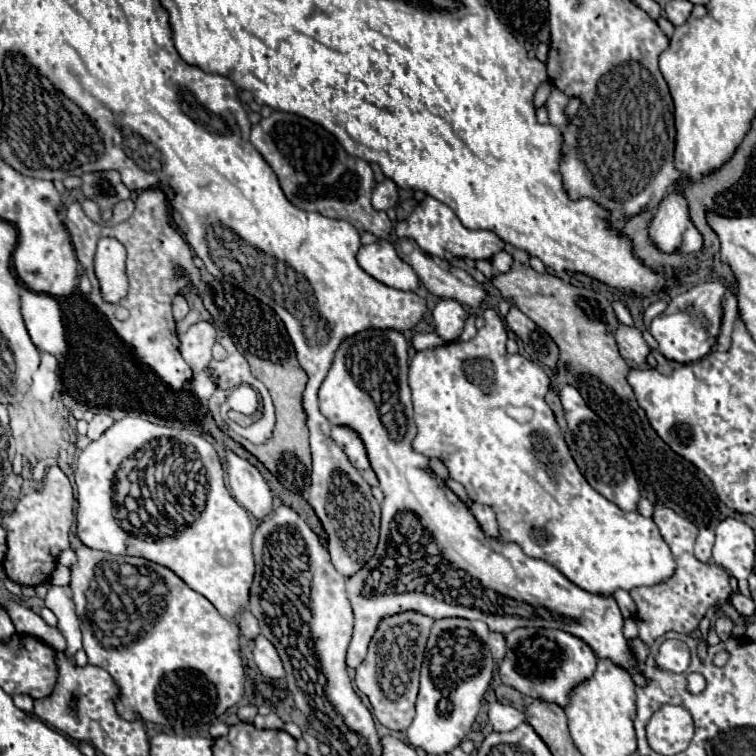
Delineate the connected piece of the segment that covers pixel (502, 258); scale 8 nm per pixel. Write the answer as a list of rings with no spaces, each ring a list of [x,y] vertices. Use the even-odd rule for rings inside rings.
[[[501,251],[501,253],[497,253],[495,257],[493,257],[493,271],[495,273],[507,273],[509,269],[511,269],[511,265],[513,265],[513,257],[509,255],[509,253],[505,253],[505,251]]]

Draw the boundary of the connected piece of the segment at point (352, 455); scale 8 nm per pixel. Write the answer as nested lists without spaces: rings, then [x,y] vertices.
[[[335,425],[331,429],[331,437],[333,441],[347,453],[349,461],[359,469],[367,469],[369,467],[369,457],[367,457],[367,451],[365,451],[365,445],[361,441],[361,437],[357,435],[357,431],[353,431],[351,427],[345,427],[345,425]]]

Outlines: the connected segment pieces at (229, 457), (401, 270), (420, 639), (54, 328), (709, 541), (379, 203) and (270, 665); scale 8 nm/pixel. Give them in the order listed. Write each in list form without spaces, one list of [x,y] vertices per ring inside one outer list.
[[[225,451],[225,473],[229,477],[229,489],[233,499],[253,513],[257,519],[267,517],[273,509],[273,493],[261,473],[233,451]]]
[[[385,239],[363,245],[357,251],[357,263],[363,271],[367,271],[371,277],[385,283],[387,287],[415,291],[419,285],[419,277],[415,275],[415,271],[397,257],[395,247]]]
[[[413,611],[383,619],[377,633],[371,639],[365,661],[357,667],[355,685],[369,697],[373,715],[389,729],[405,731],[415,717],[419,669],[431,625],[433,625],[431,617]]]
[[[23,287],[21,313],[25,319],[27,331],[39,351],[47,351],[53,355],[65,353],[67,349],[65,327],[63,327],[61,309],[55,297]]]
[[[701,529],[699,535],[697,535],[697,541],[695,541],[695,557],[699,561],[709,561],[711,559],[711,547],[713,547],[713,539],[715,539],[715,533],[711,529]]]
[[[383,179],[381,183],[375,185],[373,193],[371,193],[371,203],[373,209],[377,211],[387,211],[389,207],[395,207],[397,203],[397,185],[391,179]]]
[[[259,635],[255,639],[255,649],[253,649],[253,657],[255,657],[255,663],[259,667],[259,671],[269,677],[269,679],[281,679],[285,673],[283,673],[283,665],[281,665],[281,659],[275,651],[275,647],[263,637]]]

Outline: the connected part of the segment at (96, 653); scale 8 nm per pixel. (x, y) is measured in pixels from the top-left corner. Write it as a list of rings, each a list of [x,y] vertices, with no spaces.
[[[79,547],[75,553],[77,553],[77,563],[71,567],[71,591],[73,591],[73,601],[77,605],[77,615],[79,615],[79,621],[81,621],[83,649],[85,649],[91,665],[97,665],[97,667],[105,669],[115,679],[115,683],[119,687],[119,695],[115,699],[115,709],[117,709],[119,717],[123,717],[127,721],[135,721],[137,719],[135,715],[139,713],[139,717],[143,721],[159,723],[159,725],[171,725],[175,731],[181,731],[181,727],[189,729],[193,725],[211,723],[217,717],[221,717],[229,707],[239,703],[239,699],[243,697],[243,685],[245,685],[243,663],[241,663],[241,657],[239,657],[239,629],[237,629],[235,623],[221,617],[217,613],[215,605],[209,599],[205,599],[201,593],[193,591],[191,587],[187,587],[167,567],[161,567],[161,565],[151,563],[147,559],[141,559],[141,557],[115,557],[111,553],[93,551],[89,547]]]

